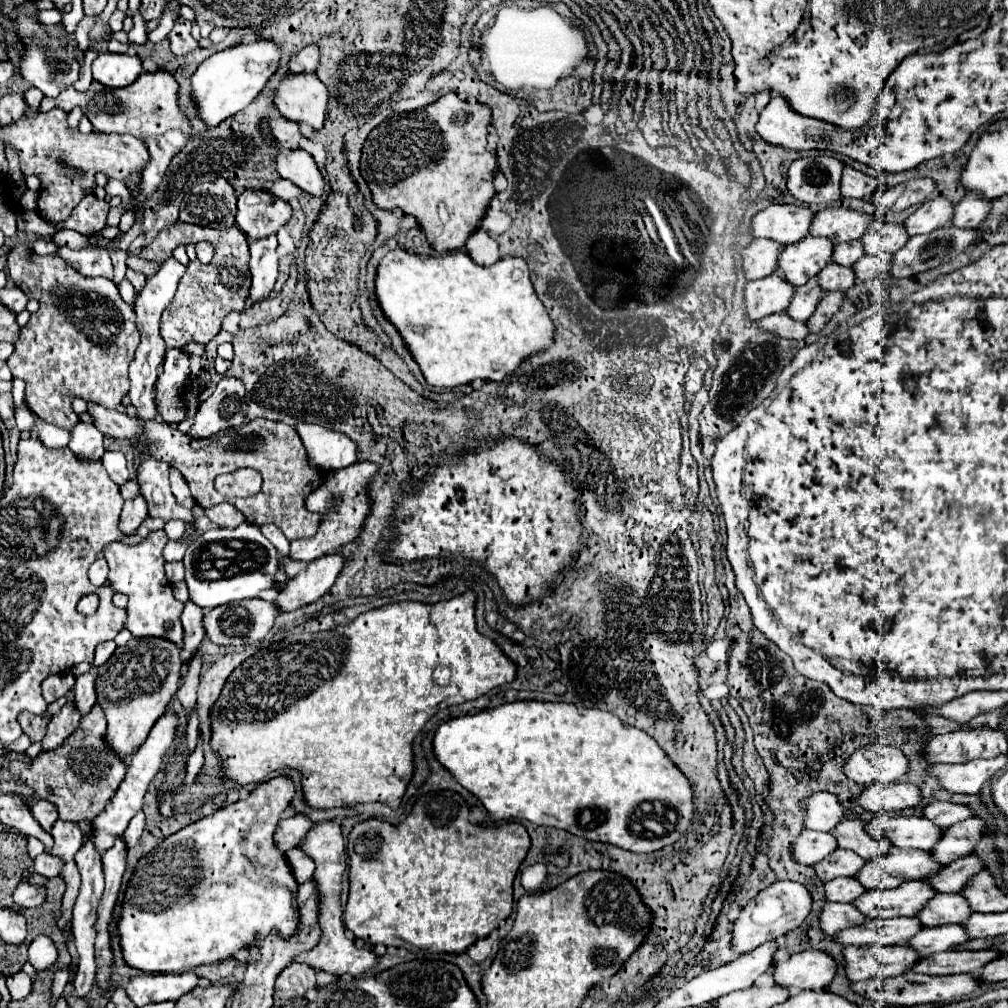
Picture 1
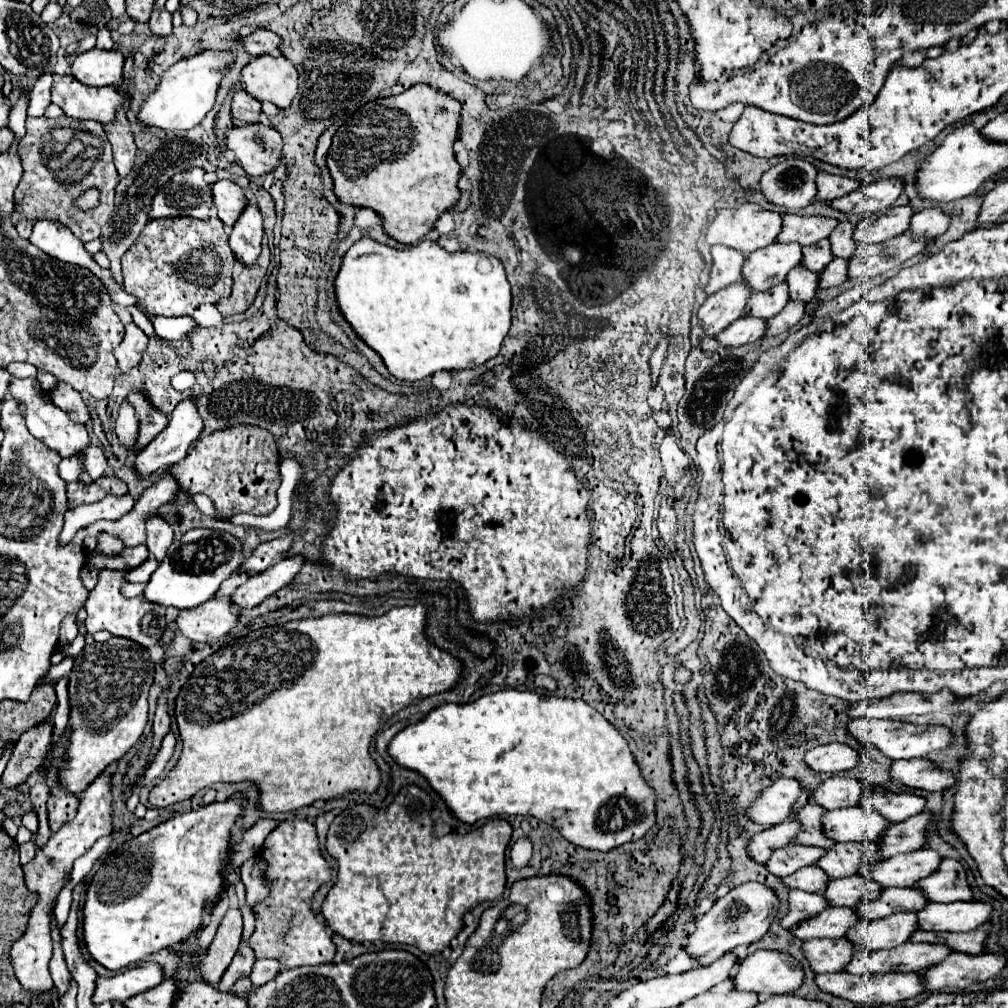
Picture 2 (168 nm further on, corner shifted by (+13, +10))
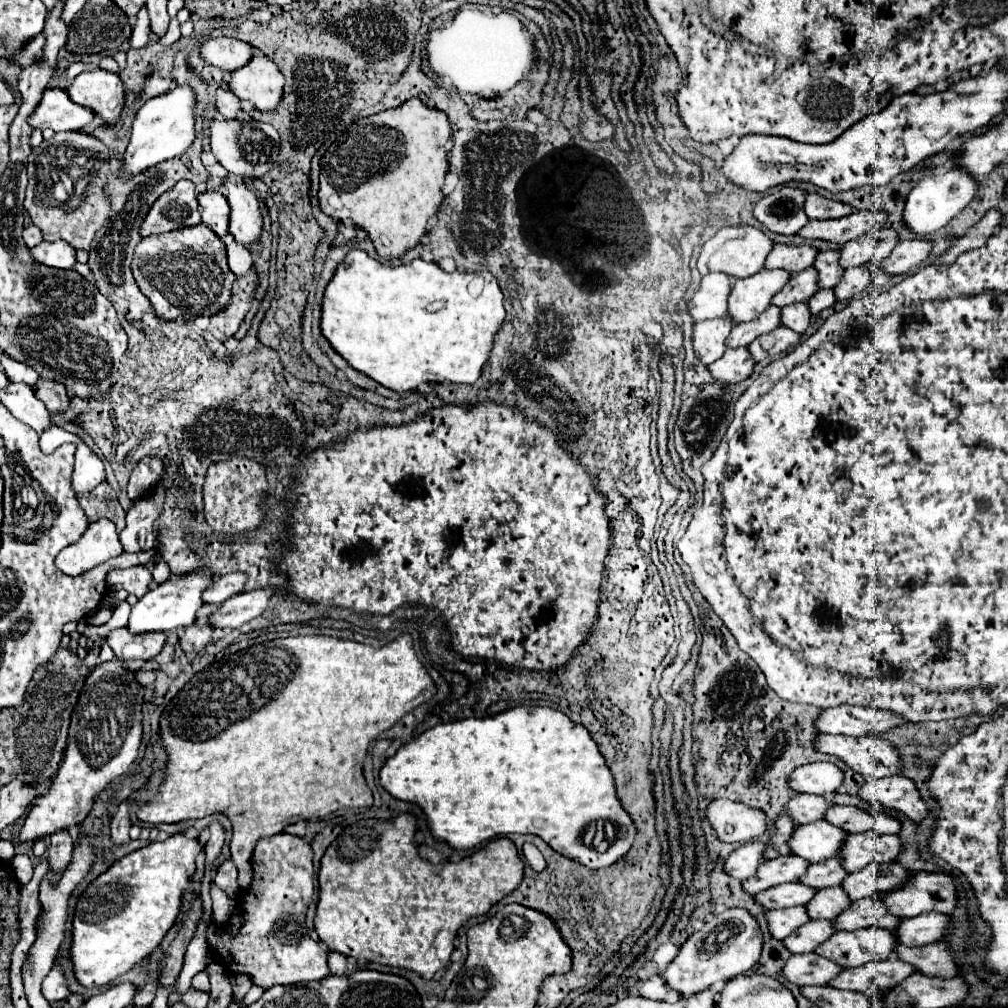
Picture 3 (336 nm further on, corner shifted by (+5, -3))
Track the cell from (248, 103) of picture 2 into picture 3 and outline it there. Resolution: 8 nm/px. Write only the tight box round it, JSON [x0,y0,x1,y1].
[215,89,243,119]

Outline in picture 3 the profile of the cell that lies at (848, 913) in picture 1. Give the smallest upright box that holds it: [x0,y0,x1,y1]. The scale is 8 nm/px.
[767,905,811,941]

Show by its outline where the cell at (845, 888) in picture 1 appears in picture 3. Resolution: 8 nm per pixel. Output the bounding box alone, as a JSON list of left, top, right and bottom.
[757,883,817,909]

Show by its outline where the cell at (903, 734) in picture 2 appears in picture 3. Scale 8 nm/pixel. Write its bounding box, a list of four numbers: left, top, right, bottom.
[815,735,901,777]

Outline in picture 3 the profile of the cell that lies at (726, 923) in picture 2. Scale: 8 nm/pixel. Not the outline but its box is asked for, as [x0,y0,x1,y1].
[661,907,763,995]

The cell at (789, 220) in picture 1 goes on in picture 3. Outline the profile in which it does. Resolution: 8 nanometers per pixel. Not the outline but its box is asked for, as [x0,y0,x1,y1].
[697,225,775,277]

